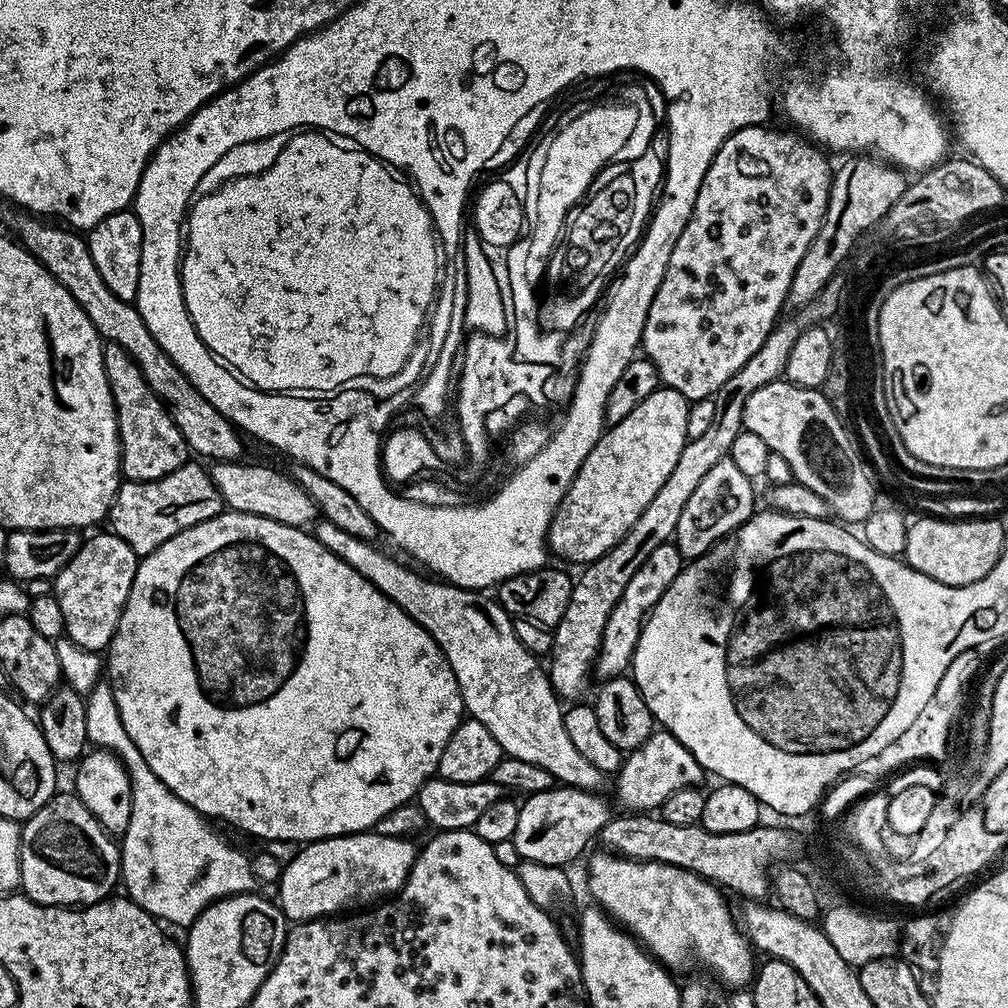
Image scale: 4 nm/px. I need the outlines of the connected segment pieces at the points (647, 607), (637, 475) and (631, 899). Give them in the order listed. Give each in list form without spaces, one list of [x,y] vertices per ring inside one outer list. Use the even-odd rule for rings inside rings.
[[[669,542],[658,546],[654,554],[650,554],[647,564],[643,564],[630,578],[626,585],[626,590],[622,590],[622,598],[618,598],[618,606],[610,614],[610,622],[606,622],[606,630],[602,634],[600,643],[600,653],[596,656],[594,665],[595,675],[600,675],[601,681],[610,680],[614,676],[623,676],[629,671],[632,663],[632,655],[638,646],[638,638],[644,629],[644,621],[647,620],[652,607],[659,602],[662,594],[678,578],[680,569],[684,567],[686,561],[684,555],[676,549],[675,543]]]
[[[661,386],[654,394],[650,394],[650,398],[646,398],[646,402],[641,402],[634,410],[630,410],[630,414],[622,418],[622,422],[611,425],[601,434],[594,450],[586,454],[586,462],[582,462],[574,482],[570,482],[550,522],[547,547],[551,555],[553,552],[572,564],[587,566],[605,556],[626,535],[630,526],[634,526],[634,522],[642,518],[642,510],[646,510],[654,494],[662,490],[662,482],[670,478],[674,465],[678,463],[678,454],[682,454],[684,445],[689,441],[686,434],[689,407],[690,401],[678,394],[678,390]]]
[[[600,850],[597,856],[591,856],[587,857],[588,892],[597,900],[593,901],[665,968],[677,970],[676,968],[696,959],[702,967],[709,968],[714,975],[720,976],[721,985],[732,990],[743,989],[753,979],[754,949],[748,943],[747,936],[738,927],[737,917],[736,920],[732,917],[732,912],[724,901],[725,893],[711,880],[704,880],[678,866],[659,864],[653,860],[628,860],[607,850]]]

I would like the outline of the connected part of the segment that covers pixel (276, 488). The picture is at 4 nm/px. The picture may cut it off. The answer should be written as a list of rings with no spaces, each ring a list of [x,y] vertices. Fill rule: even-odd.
[[[221,460],[213,463],[210,468],[214,486],[218,486],[218,494],[222,494],[225,505],[231,511],[270,518],[291,528],[307,529],[317,523],[316,503],[291,475],[285,471],[279,472],[276,468],[267,468],[264,464],[244,463],[237,460]]]

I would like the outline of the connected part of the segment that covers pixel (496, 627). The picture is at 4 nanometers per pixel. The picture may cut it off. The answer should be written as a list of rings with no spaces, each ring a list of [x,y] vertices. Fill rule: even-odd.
[[[321,519],[315,525],[314,535],[330,554],[342,558],[366,582],[370,582],[390,602],[394,602],[410,618],[414,618],[427,630],[438,642],[438,646],[444,651],[444,656],[450,662],[450,670],[454,670],[454,678],[460,687],[460,693],[464,699],[464,711],[471,719],[482,722],[494,738],[498,738],[498,746],[504,756],[522,758],[522,762],[534,762],[534,766],[542,766],[542,770],[549,772],[557,785],[565,788],[581,788],[587,792],[599,793],[600,787],[606,780],[605,773],[600,772],[594,766],[590,766],[589,760],[574,747],[574,742],[566,734],[564,725],[564,708],[556,691],[552,688],[552,682],[548,678],[545,665],[537,657],[518,642],[518,634],[514,634],[512,625],[513,617],[500,605],[499,599],[490,597],[480,590],[471,588],[459,588],[456,584],[449,584],[439,578],[433,578],[415,567],[407,568],[399,564],[392,556],[387,556],[377,545],[369,540],[354,538],[354,534],[346,534],[346,530],[338,530],[334,522]]]

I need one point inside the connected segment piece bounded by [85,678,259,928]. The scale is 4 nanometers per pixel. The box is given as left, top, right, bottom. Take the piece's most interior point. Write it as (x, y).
(167, 846)

